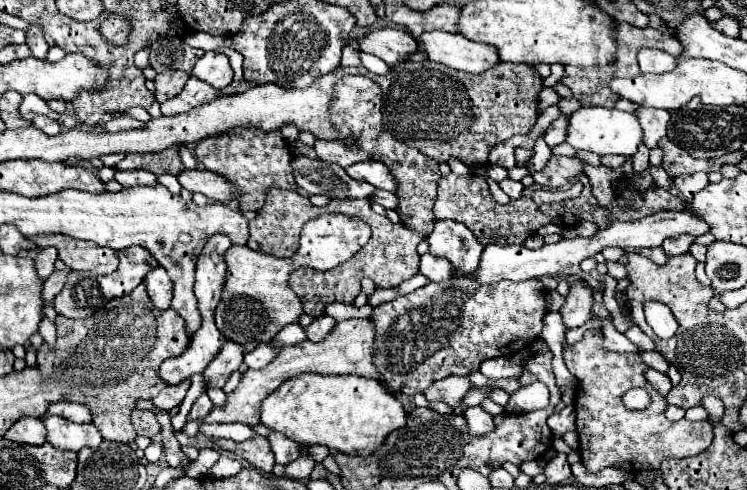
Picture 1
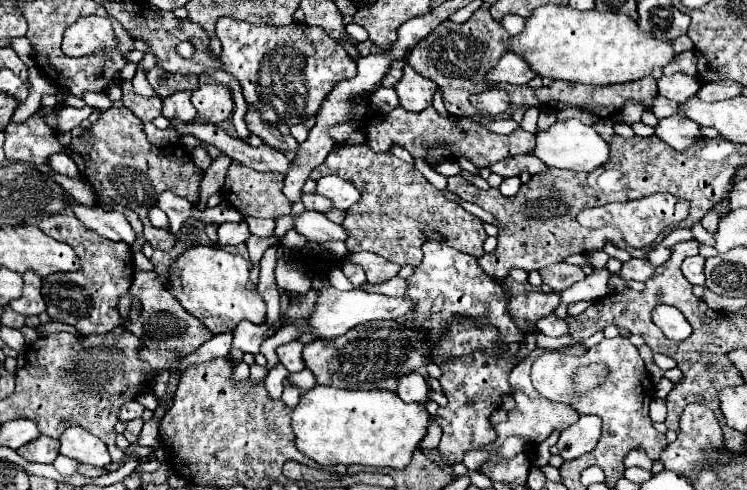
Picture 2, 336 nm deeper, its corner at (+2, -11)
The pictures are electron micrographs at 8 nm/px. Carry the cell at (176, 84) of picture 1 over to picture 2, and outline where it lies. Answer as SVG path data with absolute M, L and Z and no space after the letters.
M124 82L122 84L122 102L128 110L132 110L136 114L136 118L140 118L142 122L152 122L154 118L158 118L162 114L162 98L158 96L138 96L132 88L132 82Z

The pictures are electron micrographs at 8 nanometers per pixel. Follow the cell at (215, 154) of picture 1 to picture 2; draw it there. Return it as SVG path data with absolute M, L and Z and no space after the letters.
M232 162L230 170L228 170L228 178L226 184L222 188L222 198L232 204L240 214L244 214L244 218L248 216L256 216L256 218L278 218L282 214L290 214L292 204L288 204L288 198L282 194L282 176L274 176L274 174L260 174L240 162Z

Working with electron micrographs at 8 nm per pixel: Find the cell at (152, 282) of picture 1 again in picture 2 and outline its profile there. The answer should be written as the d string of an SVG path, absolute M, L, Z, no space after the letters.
M136 272L130 294L142 302L142 314L136 320L122 318L122 324L144 340L140 360L148 362L154 370L164 368L164 364L172 360L172 348L176 348L176 352L190 354L200 348L200 344L212 338L212 332L208 332L208 328L200 320L180 306L180 302L172 296L172 292L166 288L156 272Z

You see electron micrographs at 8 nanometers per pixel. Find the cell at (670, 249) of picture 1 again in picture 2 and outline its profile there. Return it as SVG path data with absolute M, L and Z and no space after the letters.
M632 258L628 260L628 264L622 264L622 270L620 270L620 278L624 280L642 280L646 282L648 278L652 278L656 272L656 266L650 264L650 260L646 258Z

